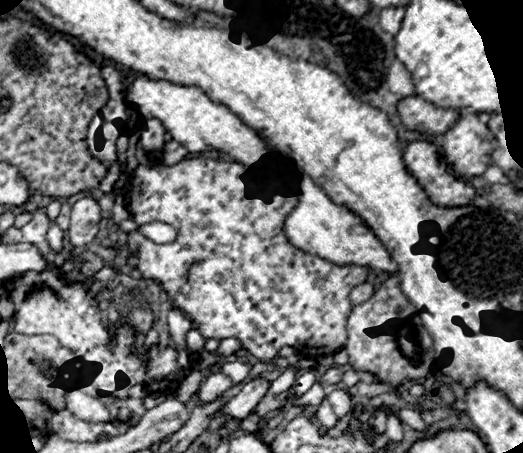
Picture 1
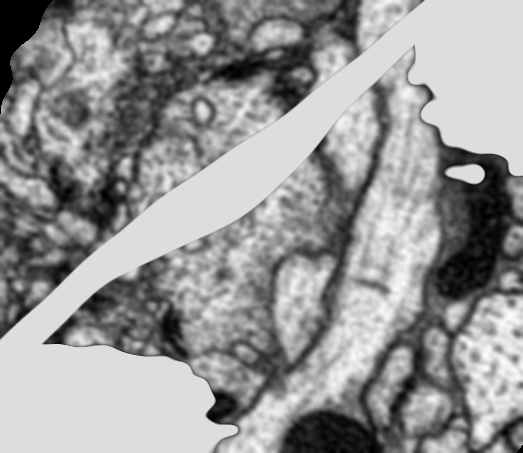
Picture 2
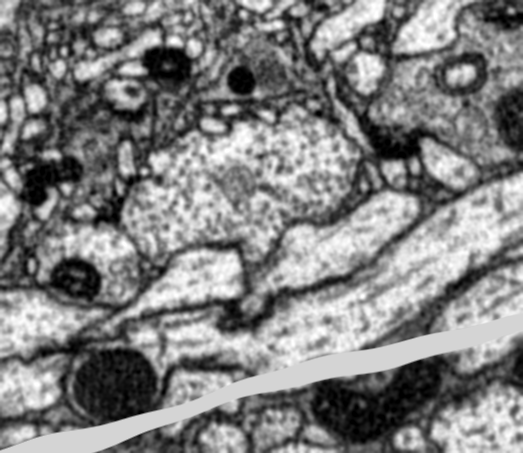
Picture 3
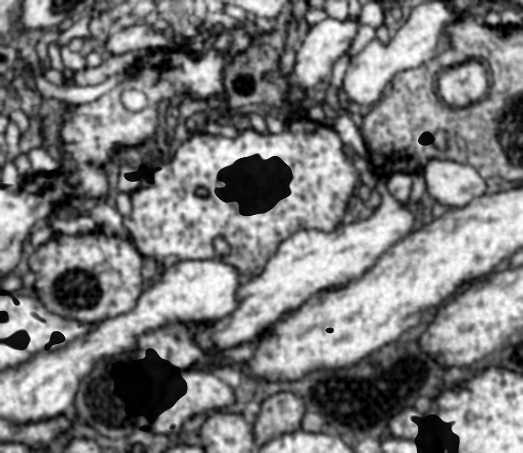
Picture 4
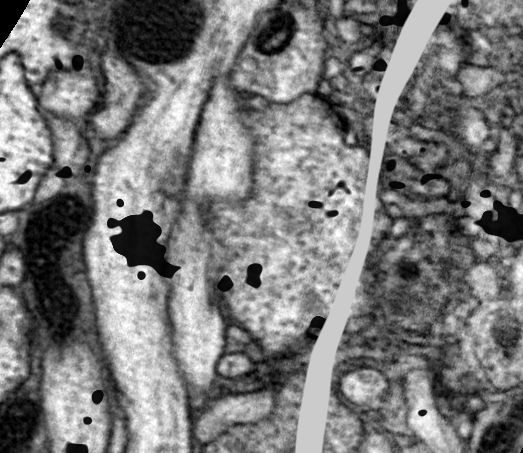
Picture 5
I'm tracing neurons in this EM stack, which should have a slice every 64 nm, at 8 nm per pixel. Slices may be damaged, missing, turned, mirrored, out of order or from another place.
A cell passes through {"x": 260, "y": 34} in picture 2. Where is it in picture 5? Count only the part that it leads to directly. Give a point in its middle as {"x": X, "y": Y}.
{"x": 232, "y": 410}

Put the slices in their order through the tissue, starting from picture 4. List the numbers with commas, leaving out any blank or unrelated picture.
4, 3, 5, 1, 2

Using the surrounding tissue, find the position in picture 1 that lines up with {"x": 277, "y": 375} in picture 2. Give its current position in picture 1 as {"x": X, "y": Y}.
{"x": 391, "y": 272}

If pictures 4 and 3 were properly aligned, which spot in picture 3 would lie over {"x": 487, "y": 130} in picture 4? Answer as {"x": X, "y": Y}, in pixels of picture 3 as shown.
{"x": 484, "y": 118}

